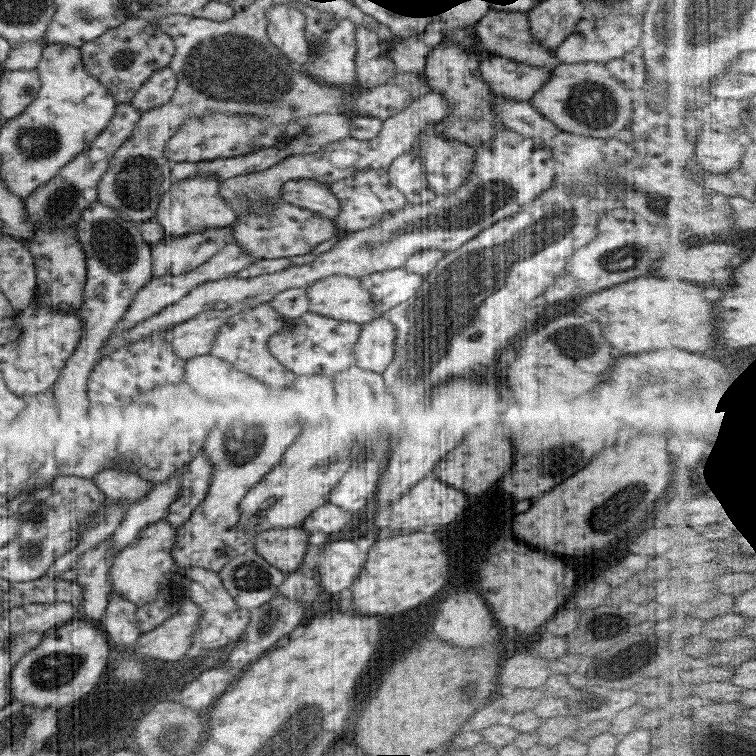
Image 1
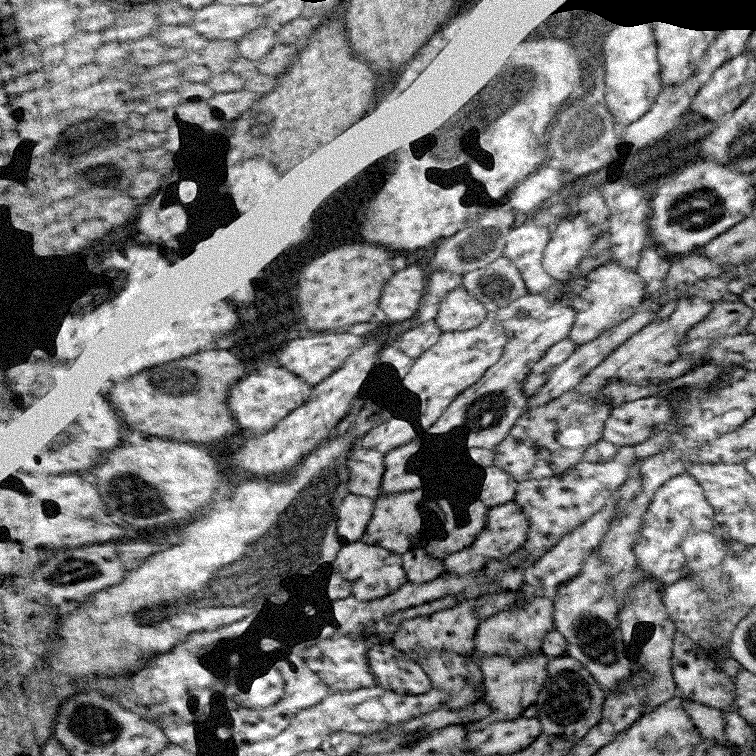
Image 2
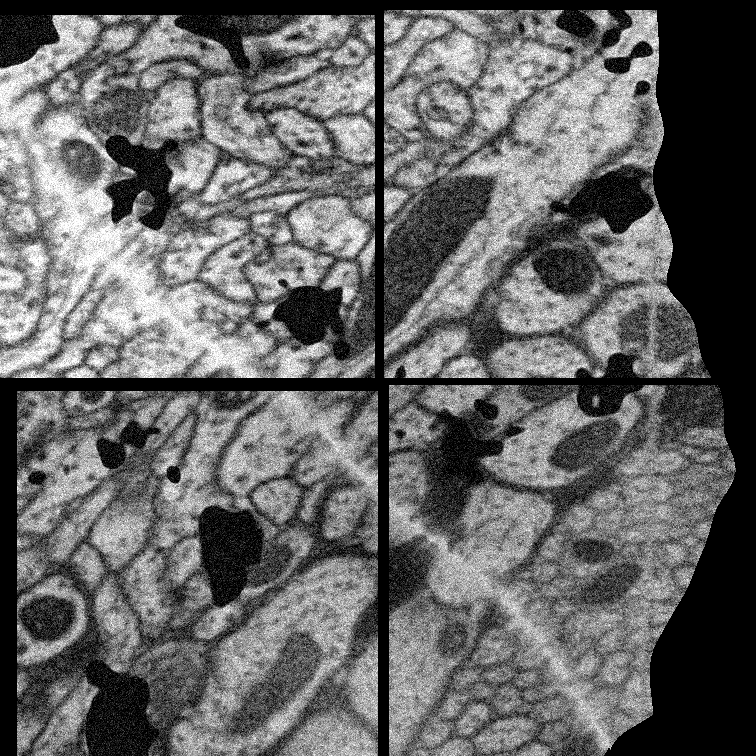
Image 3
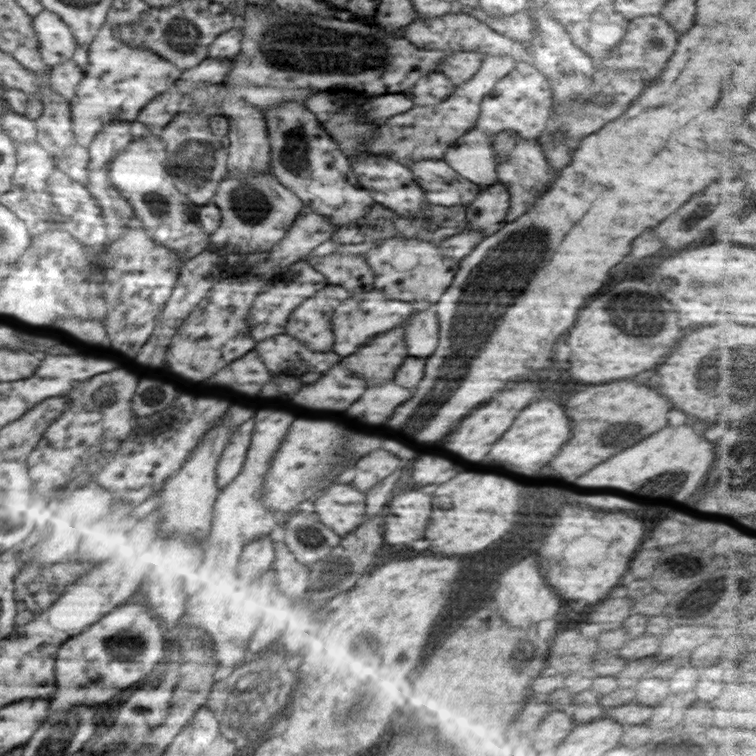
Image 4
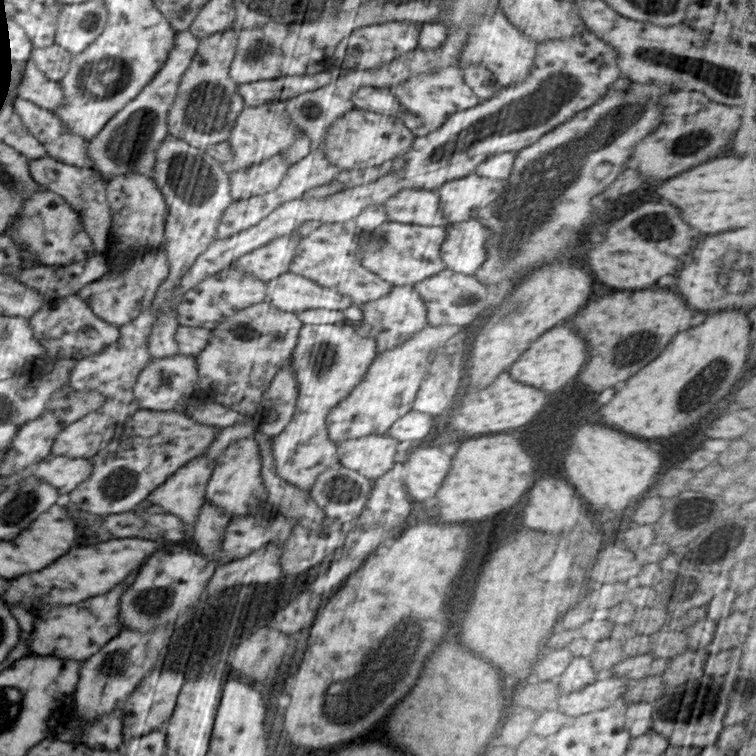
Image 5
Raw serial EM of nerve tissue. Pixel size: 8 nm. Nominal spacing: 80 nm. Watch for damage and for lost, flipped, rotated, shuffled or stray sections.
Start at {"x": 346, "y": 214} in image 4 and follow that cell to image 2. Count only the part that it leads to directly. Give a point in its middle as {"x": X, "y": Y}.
{"x": 458, "y": 676}

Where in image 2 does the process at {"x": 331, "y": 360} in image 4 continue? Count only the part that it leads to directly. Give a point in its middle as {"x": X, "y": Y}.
{"x": 494, "y": 486}

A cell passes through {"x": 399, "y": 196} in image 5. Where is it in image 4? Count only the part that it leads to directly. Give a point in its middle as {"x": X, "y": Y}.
{"x": 411, "y": 271}

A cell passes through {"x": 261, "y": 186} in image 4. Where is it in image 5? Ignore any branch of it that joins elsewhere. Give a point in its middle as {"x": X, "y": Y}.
{"x": 264, "y": 178}

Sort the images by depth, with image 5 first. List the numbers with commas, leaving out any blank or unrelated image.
5, 1, 2, 3, 4

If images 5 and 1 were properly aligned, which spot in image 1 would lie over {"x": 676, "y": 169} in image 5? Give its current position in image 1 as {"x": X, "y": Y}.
{"x": 597, "y": 285}

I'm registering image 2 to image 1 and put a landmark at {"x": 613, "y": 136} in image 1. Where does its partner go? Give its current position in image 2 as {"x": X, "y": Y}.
{"x": 78, "y": 690}

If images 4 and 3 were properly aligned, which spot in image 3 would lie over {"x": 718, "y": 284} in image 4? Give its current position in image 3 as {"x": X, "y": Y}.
{"x": 648, "y": 245}

